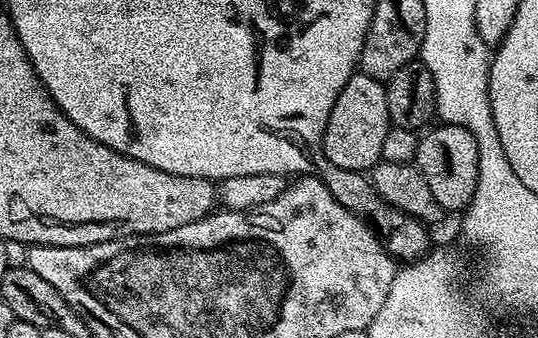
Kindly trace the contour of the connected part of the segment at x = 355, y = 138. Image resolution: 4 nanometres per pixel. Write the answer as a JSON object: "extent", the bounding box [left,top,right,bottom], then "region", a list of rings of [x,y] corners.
{"extent":[321,71,390,174],"region":[[[358,71],[347,86],[339,90],[339,98],[335,98],[335,106],[331,106],[321,147],[335,166],[365,174],[381,160],[383,138],[387,138],[390,126],[384,83]]]}

